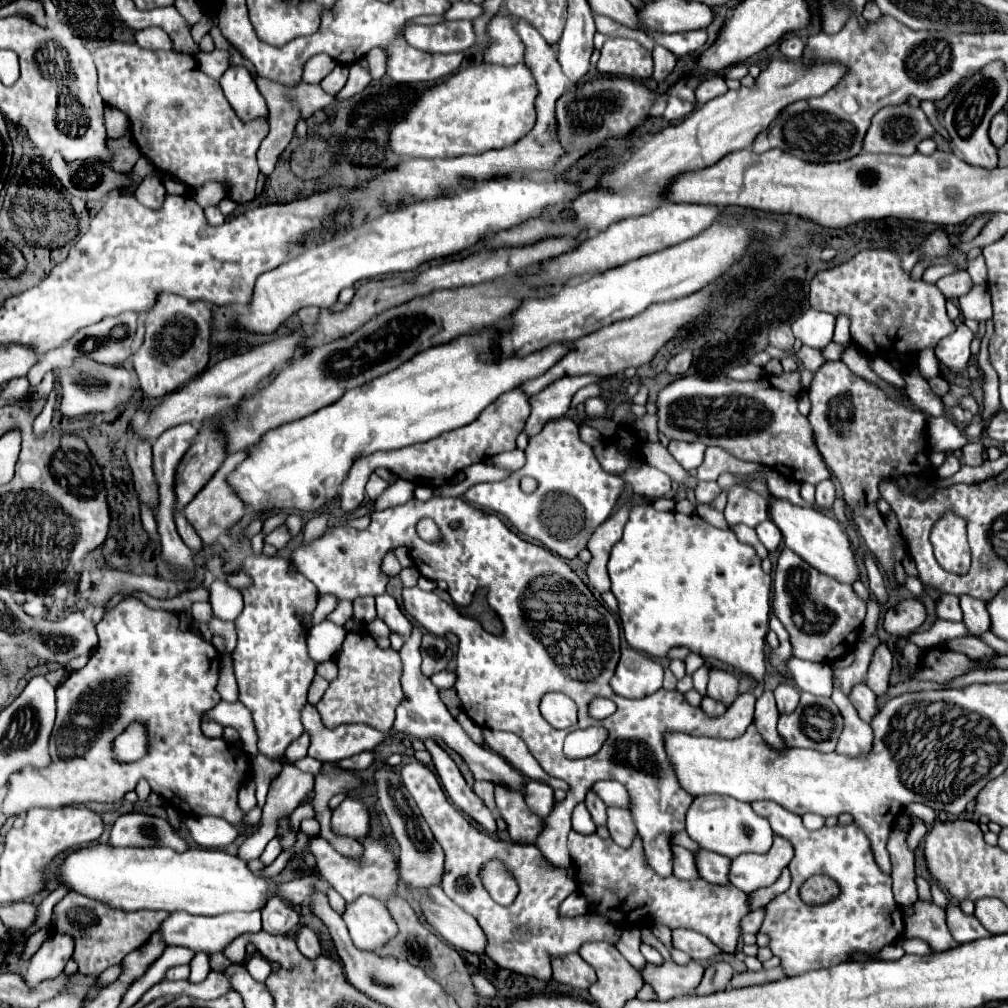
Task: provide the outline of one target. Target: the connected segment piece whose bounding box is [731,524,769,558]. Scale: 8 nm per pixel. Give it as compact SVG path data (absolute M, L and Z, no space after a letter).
M737 524L737 526L731 526L731 530L733 530L733 534L737 536L737 540L739 540L739 542L751 544L751 546L757 550L757 554L759 554L761 558L767 558L767 554L769 554L769 552L767 552L767 550L765 550L765 546L759 542L759 538L757 538L757 534L755 534L755 530L753 530L753 528Z

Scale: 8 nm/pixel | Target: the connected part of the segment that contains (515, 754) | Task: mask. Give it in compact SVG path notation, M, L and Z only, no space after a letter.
M483 728L483 740L485 746L489 746L493 752L497 752L499 756L503 756L511 766L515 766L523 776L531 778L531 780L541 780L545 784L549 784L551 788L563 789L567 791L568 785L565 781L551 778L549 774L545 774L545 770L539 766L539 762L531 756L529 748L525 746L525 742L511 732L499 732L499 730L489 730Z

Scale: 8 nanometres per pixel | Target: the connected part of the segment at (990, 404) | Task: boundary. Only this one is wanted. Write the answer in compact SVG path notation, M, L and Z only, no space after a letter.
M987 320L987 332L981 340L981 350L977 356L977 366L983 374L983 410L981 416L987 422L995 412L1001 410L1001 402L999 402L999 380L997 380L997 372L991 366L989 360L989 340L993 336L993 320Z

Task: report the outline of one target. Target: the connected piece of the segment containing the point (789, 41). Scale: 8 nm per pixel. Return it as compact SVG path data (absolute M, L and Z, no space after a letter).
M789 36L789 38L785 38L785 40L779 44L779 50L781 50L781 54L783 54L785 58L797 60L797 58L803 54L803 46L805 46L803 38L799 38L799 36Z

